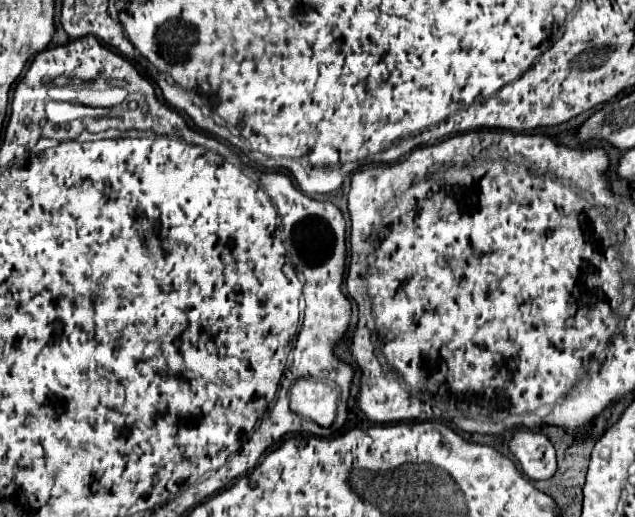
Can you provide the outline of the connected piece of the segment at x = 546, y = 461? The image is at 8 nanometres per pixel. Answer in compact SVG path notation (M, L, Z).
M517 429L509 441L509 451L517 457L523 473L529 477L529 479L549 479L555 469L557 469L557 463L555 463L555 449L551 445L551 441L543 435L543 433L535 433L535 431L529 431L529 429Z

